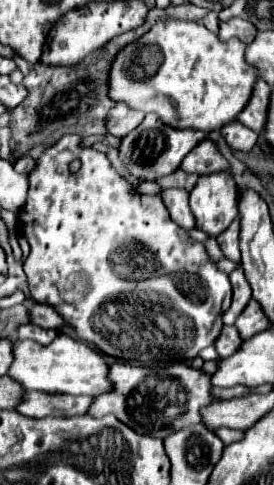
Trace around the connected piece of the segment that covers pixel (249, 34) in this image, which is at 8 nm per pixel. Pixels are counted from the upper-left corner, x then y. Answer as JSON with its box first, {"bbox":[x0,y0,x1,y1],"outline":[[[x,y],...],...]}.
{"bbox":[219,17,257,45],"outline":[[[233,17],[229,21],[221,21],[219,23],[219,39],[221,41],[227,41],[231,37],[237,37],[245,45],[249,45],[255,39],[255,35],[257,35],[257,29],[253,27],[253,23],[247,23],[245,19]]]}

